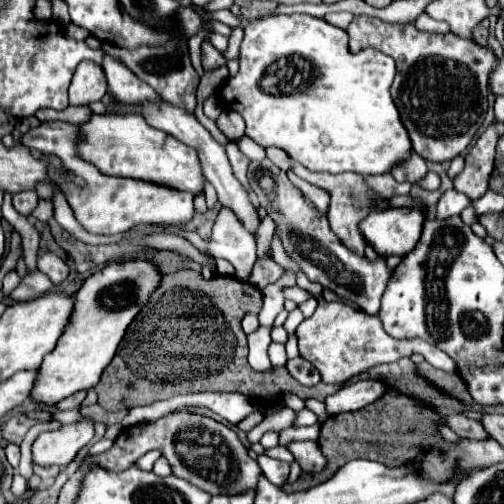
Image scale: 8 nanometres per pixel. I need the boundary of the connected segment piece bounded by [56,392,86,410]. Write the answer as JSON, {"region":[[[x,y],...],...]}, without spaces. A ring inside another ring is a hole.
{"region":[[[78,392],[78,394],[74,394],[74,396],[70,396],[70,398],[62,400],[62,402],[58,402],[56,408],[58,410],[74,410],[74,408],[78,408],[82,404],[84,398],[86,398],[86,392]]]}

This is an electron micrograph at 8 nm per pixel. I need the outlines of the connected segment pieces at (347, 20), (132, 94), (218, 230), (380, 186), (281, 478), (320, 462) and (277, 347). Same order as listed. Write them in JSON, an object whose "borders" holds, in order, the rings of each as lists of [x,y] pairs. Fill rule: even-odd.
{"borders":[[[[345,11],[338,12],[338,14],[326,14],[326,16],[324,16],[324,20],[326,20],[328,24],[334,24],[334,26],[338,26],[338,28],[344,30],[348,28],[353,18],[353,14]]],[[[108,54],[104,56],[104,74],[108,78],[110,90],[118,98],[122,98],[122,102],[140,102],[140,100],[154,102],[160,98],[154,90],[150,90],[148,84],[142,84],[138,76],[134,76],[124,64],[116,62]]],[[[222,208],[222,210],[220,210],[220,214],[218,214],[218,218],[216,218],[216,224],[214,224],[214,230],[212,230],[212,238],[210,238],[209,241],[201,240],[193,231],[183,231],[174,226],[146,226],[141,229],[141,231],[144,234],[163,232],[182,236],[198,250],[210,250],[210,252],[214,254],[214,258],[224,258],[224,260],[228,260],[228,262],[236,268],[236,276],[238,276],[238,278],[244,278],[244,280],[250,276],[252,264],[256,262],[256,242],[254,242],[254,236],[242,226],[242,222],[238,220],[238,216],[236,216],[232,210],[228,210],[228,208]]],[[[380,174],[380,176],[368,176],[366,182],[372,190],[376,190],[382,198],[390,198],[394,194],[408,194],[412,184],[410,182],[394,182],[392,174]]],[[[264,454],[258,456],[258,464],[264,472],[264,476],[274,484],[274,486],[284,486],[286,480],[288,480],[288,474],[290,474],[290,468],[288,468],[288,462],[280,462],[280,460],[274,460],[274,458],[268,458]]],[[[292,442],[288,450],[294,454],[296,462],[302,466],[308,474],[318,474],[326,468],[326,458],[320,452],[318,442]]],[[[271,342],[268,348],[268,356],[273,367],[283,367],[288,360],[285,345]]]]}

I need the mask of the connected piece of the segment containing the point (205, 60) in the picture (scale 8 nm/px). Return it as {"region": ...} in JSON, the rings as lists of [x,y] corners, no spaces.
{"region":[[[204,40],[202,42],[202,68],[204,70],[214,70],[214,68],[218,68],[222,64],[226,64],[224,56],[208,40]]]}

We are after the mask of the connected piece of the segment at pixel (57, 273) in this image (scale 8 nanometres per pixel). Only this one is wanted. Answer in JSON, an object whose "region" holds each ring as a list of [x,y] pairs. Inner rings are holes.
{"region":[[[46,252],[46,254],[38,256],[38,270],[44,272],[52,280],[52,284],[56,284],[56,286],[60,282],[64,282],[66,276],[68,276],[66,262],[62,258],[58,258],[56,254],[52,254],[52,252]]]}

